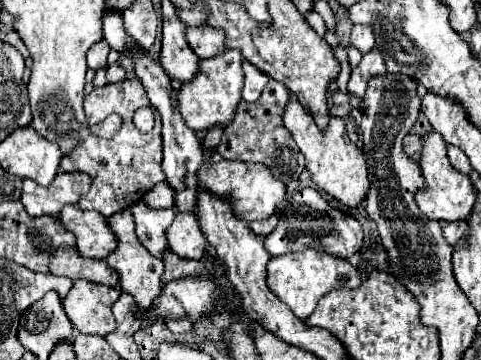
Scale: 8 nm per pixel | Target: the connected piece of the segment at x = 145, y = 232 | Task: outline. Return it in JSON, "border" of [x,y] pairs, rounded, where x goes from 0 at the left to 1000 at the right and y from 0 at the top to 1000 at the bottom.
{"border":[[[293,561],[285,572],[268,578],[272,594],[281,600],[285,617],[285,661],[293,667],[293,678],[306,683],[306,694],[335,717],[335,706],[347,694],[347,628],[360,617],[364,606],[364,583],[301,583],[301,572],[293,572]]]}

